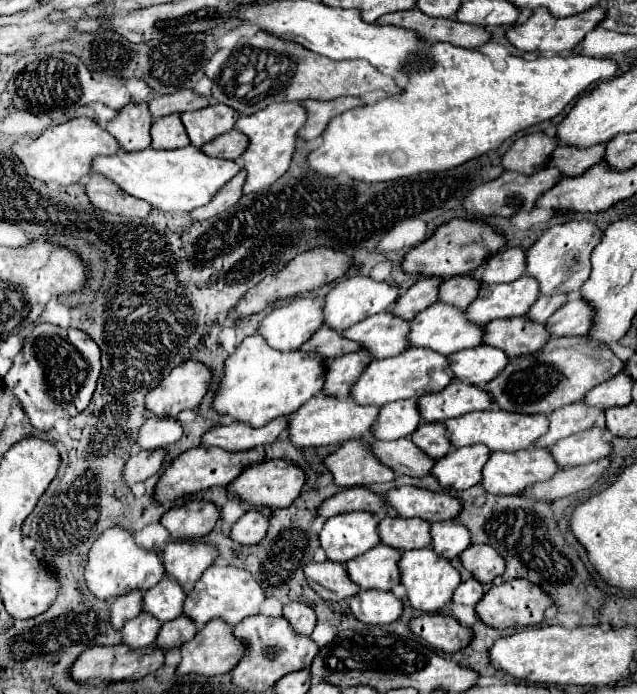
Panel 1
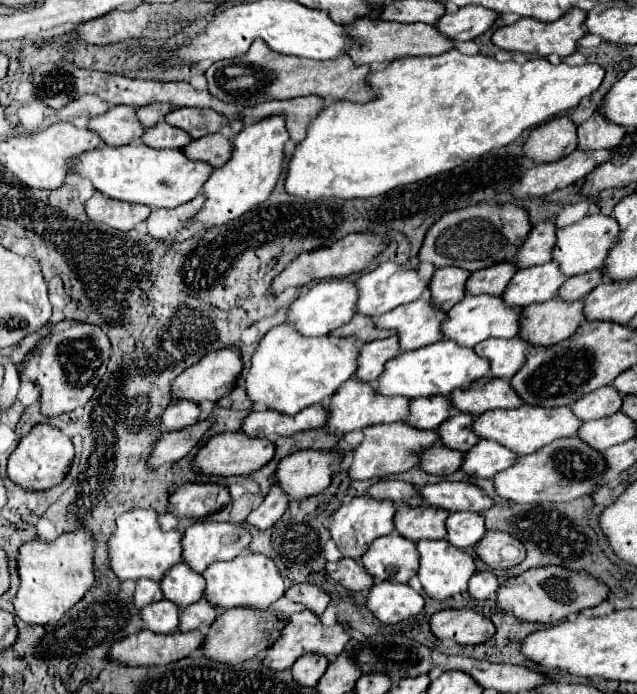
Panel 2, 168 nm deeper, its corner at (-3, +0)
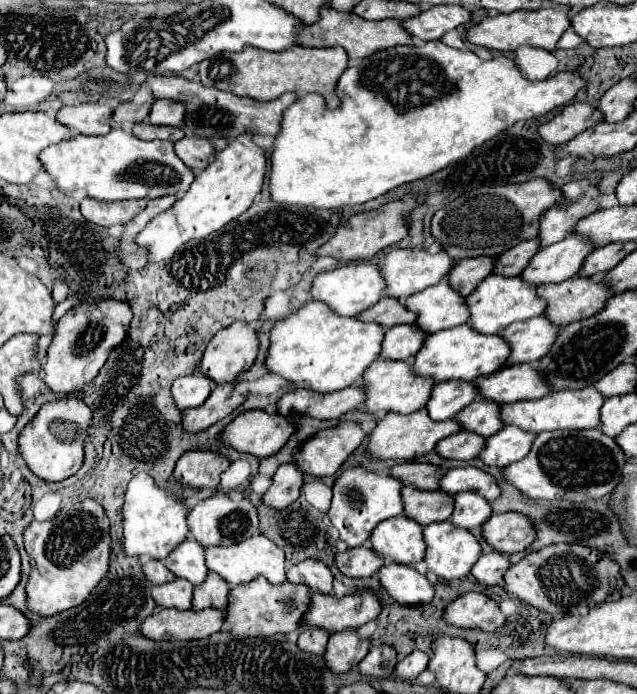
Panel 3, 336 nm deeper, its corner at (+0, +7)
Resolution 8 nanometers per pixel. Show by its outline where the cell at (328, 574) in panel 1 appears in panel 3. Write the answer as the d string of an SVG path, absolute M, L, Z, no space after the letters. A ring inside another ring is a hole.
M364 546L350 548L346 552L336 554L336 566L348 578L374 576L382 564L384 564L384 560L374 550L364 548Z

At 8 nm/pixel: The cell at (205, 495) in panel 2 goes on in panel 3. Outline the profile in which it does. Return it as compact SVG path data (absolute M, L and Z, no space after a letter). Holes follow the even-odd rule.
M186 452L174 468L174 480L184 488L206 490L220 484L220 474L230 466L226 458L212 452Z

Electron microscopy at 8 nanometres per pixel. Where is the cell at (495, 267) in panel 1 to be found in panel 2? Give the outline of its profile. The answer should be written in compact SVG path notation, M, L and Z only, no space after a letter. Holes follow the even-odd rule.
M545 219L537 223L527 235L525 243L519 247L513 263L517 267L533 267L551 261L551 249L557 243L555 233L557 233L557 225L553 219Z

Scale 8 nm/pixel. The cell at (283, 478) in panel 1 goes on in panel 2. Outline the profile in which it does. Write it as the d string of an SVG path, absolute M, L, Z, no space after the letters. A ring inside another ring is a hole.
M303 449L287 455L277 469L277 483L293 499L303 499L323 493L333 473L343 461L339 451L315 451Z

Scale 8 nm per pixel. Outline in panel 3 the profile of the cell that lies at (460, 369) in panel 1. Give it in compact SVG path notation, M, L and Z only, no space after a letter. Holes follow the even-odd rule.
M536 316L506 326L498 336L510 348L508 364L524 364L540 360L550 350L558 330L560 328L554 326L546 316Z

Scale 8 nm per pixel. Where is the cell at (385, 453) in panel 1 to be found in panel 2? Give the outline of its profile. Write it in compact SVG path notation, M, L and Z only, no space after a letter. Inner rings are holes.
M433 445L421 455L419 467L433 475L451 475L459 469L459 465L463 465L463 459L463 451L455 451L445 445Z

